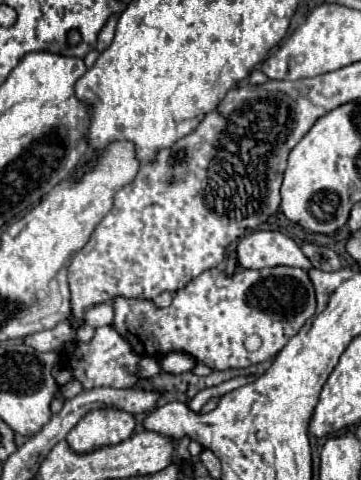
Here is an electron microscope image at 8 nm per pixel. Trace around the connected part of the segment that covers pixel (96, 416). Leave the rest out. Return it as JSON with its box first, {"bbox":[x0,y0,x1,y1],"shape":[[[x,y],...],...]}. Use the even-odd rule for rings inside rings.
{"bbox":[67,408,135,452],"shape":[[[97,408],[87,412],[67,434],[73,452],[91,452],[127,440],[133,434],[135,416],[119,408]]]}

